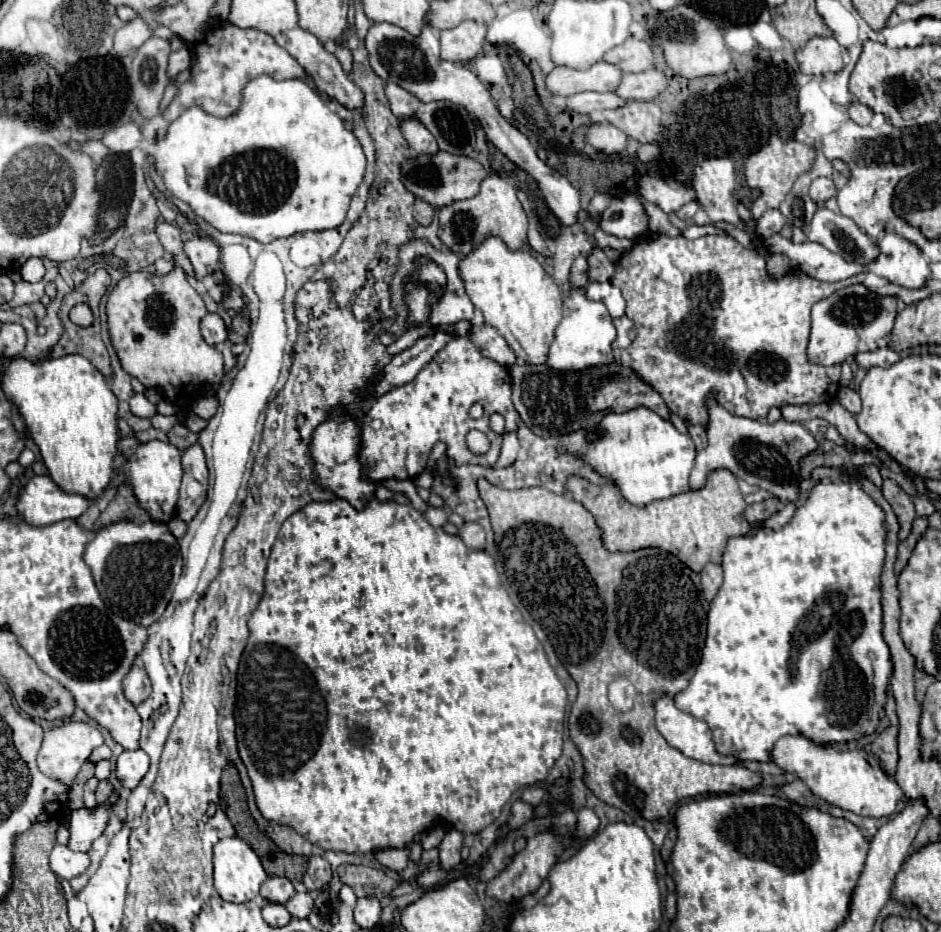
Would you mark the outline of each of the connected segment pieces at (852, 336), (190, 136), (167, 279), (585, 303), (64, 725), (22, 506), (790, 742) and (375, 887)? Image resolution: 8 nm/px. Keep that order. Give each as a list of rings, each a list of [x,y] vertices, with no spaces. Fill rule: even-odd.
[[[864,284],[848,286],[834,292],[830,298],[820,300],[812,308],[812,332],[808,344],[810,362],[832,366],[844,362],[852,354],[876,350],[878,344],[882,344],[892,334],[898,302],[900,300],[896,296],[878,296]]]
[[[258,76],[254,80],[250,80],[244,90],[242,90],[242,106],[240,110],[230,116],[230,118],[216,118],[216,116],[210,116],[206,114],[204,110],[200,110],[198,106],[196,108],[190,108],[182,114],[182,118],[174,120],[170,126],[168,126],[168,134],[164,140],[156,140],[154,144],[152,142],[146,142],[140,134],[140,130],[134,126],[134,124],[124,124],[124,126],[116,126],[116,128],[110,128],[102,134],[100,142],[112,150],[112,152],[130,152],[134,148],[140,148],[144,150],[146,154],[154,156],[156,158],[156,168],[158,172],[166,170],[166,176],[164,176],[164,184],[166,188],[180,200],[184,200],[186,204],[190,204],[190,208],[200,216],[204,218],[208,224],[212,224],[216,230],[220,232],[230,232],[230,234],[242,234],[242,236],[248,236],[248,238],[254,238],[262,244],[268,244],[276,238],[284,238],[284,236],[292,236],[296,232],[310,232],[310,230],[328,230],[328,228],[336,228],[344,222],[346,218],[346,210],[350,206],[350,198],[352,194],[356,192],[356,188],[360,186],[362,182],[362,176],[364,176],[364,168],[366,168],[366,156],[362,152],[362,146],[358,142],[358,138],[354,136],[354,132],[340,120],[340,116],[336,112],[332,112],[324,100],[320,98],[320,94],[316,90],[312,90],[306,82],[302,80],[274,80],[270,76]]]
[[[174,268],[170,274],[162,278],[128,278],[124,276],[110,292],[106,302],[108,316],[108,334],[114,346],[116,356],[124,372],[138,378],[146,388],[158,388],[170,404],[178,410],[190,408],[200,394],[200,386],[220,386],[224,380],[224,356],[214,346],[206,344],[200,334],[200,320],[206,314],[204,300],[196,294],[196,290],[188,284],[188,278],[182,268]]]
[[[572,288],[564,296],[562,322],[558,324],[554,332],[546,366],[554,370],[562,370],[562,372],[580,372],[592,366],[610,364],[614,362],[614,350],[612,350],[614,338],[616,338],[616,330],[614,330],[614,322],[606,306],[602,302],[590,300],[582,288]]]
[[[76,720],[60,722],[58,726],[44,730],[44,742],[42,742],[42,748],[40,748],[40,754],[38,754],[38,768],[46,776],[62,780],[66,786],[70,786],[74,776],[78,774],[80,766],[88,760],[92,750],[98,748],[100,744],[104,744],[104,734],[102,734],[100,728],[96,728],[88,722],[76,722]]]
[[[34,476],[18,500],[18,512],[32,526],[46,526],[60,520],[76,520],[96,500],[64,492],[50,476]]]
[[[782,736],[772,750],[772,762],[786,772],[794,772],[818,798],[858,816],[890,816],[902,798],[900,786],[886,776],[876,758],[872,766],[862,750],[834,750],[830,744],[818,744],[806,736]]]
[[[342,864],[336,870],[342,884],[350,886],[358,898],[378,898],[382,900],[396,888],[396,880],[388,878],[382,870],[368,868],[368,866],[354,866],[354,864]]]

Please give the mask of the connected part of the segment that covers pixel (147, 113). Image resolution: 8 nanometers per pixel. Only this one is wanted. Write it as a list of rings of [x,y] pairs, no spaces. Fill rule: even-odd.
[[[162,38],[146,40],[132,60],[130,88],[132,102],[138,106],[144,118],[158,116],[158,106],[168,84],[166,64],[170,54],[170,42]]]

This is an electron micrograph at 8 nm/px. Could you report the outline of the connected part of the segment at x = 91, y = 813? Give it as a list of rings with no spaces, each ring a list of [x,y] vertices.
[[[112,790],[112,794],[102,806],[96,806],[96,808],[82,806],[78,810],[70,810],[69,823],[70,829],[74,830],[74,835],[71,835],[67,846],[78,852],[88,852],[92,842],[104,834],[110,818],[110,810],[118,802],[118,798],[120,794]]]

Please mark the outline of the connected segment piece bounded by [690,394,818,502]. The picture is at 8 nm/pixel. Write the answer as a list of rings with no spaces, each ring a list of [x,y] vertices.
[[[708,394],[708,446],[698,452],[694,470],[690,474],[690,488],[700,490],[706,484],[706,476],[714,470],[728,468],[736,478],[746,480],[752,486],[764,488],[782,502],[794,502],[798,498],[800,484],[800,468],[798,460],[812,452],[818,444],[812,434],[800,422],[786,422],[780,418],[770,424],[766,420],[748,420],[740,416],[732,416],[726,408],[722,408],[714,394]]]

